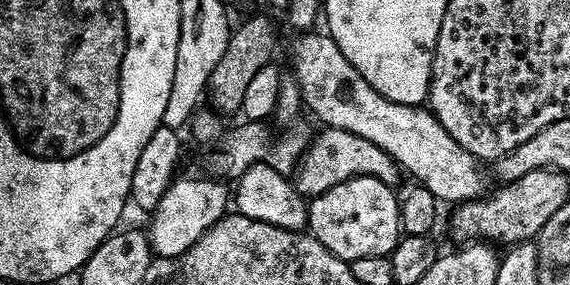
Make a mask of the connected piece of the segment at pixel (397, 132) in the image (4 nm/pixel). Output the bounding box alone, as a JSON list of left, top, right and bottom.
[294,32,489,203]

